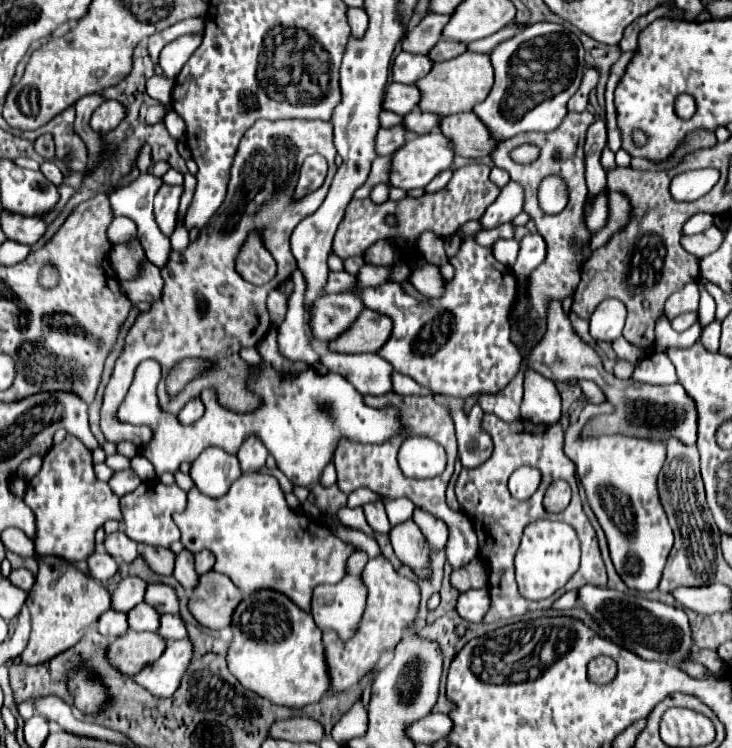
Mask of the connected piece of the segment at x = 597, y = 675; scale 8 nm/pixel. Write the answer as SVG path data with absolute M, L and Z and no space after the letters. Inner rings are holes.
M598 656L588 664L588 676L597 684L611 682L616 676L616 672L616 662L607 656Z

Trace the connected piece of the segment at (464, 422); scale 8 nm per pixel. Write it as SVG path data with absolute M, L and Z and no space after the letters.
M434 396L434 400L448 410L456 424L456 438L458 438L458 454L462 460L462 466L472 468L478 466L478 462L484 462L488 454L492 454L492 440L482 434L476 424L480 424L482 418L482 408L478 404L472 406L472 410L466 414L464 404L466 400L462 398L448 398L448 396Z

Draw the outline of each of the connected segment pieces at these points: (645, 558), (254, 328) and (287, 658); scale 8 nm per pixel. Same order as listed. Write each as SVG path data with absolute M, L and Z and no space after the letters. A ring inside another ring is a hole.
M610 402L586 404L578 424L566 430L564 452L576 464L588 502L606 532L616 572L630 590L652 592L660 584L662 568L674 542L656 490L656 478L666 460L666 444L628 436L582 436L584 422L612 410Z
M258 120L248 132L242 136L234 164L232 176L228 186L228 196L218 210L218 214L210 220L210 224L200 232L198 240L192 242L184 254L172 252L170 262L162 268L164 290L162 298L152 304L148 314L140 314L134 326L126 336L126 346L122 356L116 362L112 380L104 392L104 404L100 414L100 428L110 442L134 442L138 448L146 446L152 438L150 428L128 428L126 422L116 418L118 406L128 392L136 366L146 360L154 358L162 366L162 382L158 384L158 401L160 406L170 412L178 414L182 406L198 396L204 388L216 388L220 402L236 412L254 410L260 400L248 392L246 378L250 374L250 366L238 356L240 348L256 346L262 336L272 326L266 298L268 292L284 284L292 272L296 270L296 258L290 252L290 234L296 224L314 214L318 206L324 202L326 192L330 188L332 176L336 174L334 164L336 148L332 144L332 124L322 120ZM322 154L328 162L328 176L324 184L308 192L304 198L294 198L294 188L298 182L300 166L306 156ZM250 232L260 232L268 252L272 252L278 272L276 276L264 284L254 286L246 282L236 272L236 256L244 246ZM186 358L202 358L214 362L206 374L194 378L186 388L184 394L170 396L164 388L164 380L176 362Z
M274 590L246 598L232 618L234 640L228 648L228 668L248 690L288 708L320 702L330 694L328 664L324 660L322 632L312 616Z

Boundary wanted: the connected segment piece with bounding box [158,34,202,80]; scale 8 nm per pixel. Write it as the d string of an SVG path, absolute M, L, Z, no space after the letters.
M184 34L166 44L160 52L158 64L166 78L174 80L182 68L182 64L188 60L188 56L194 54L194 50L200 46L202 36L200 34Z

